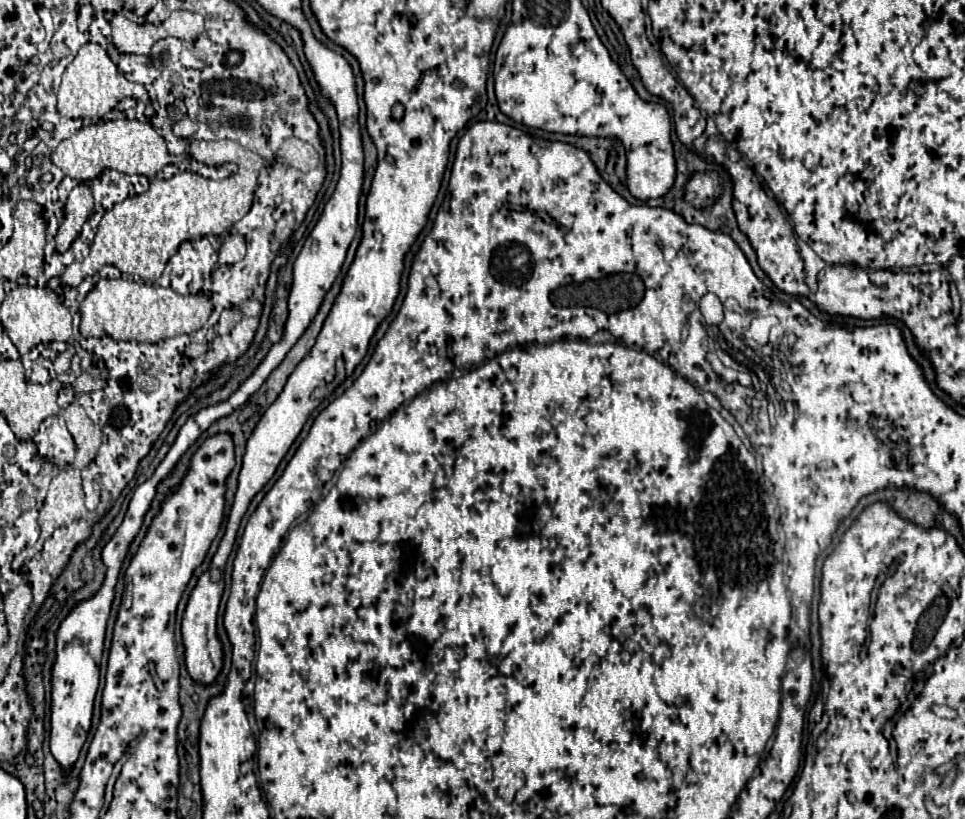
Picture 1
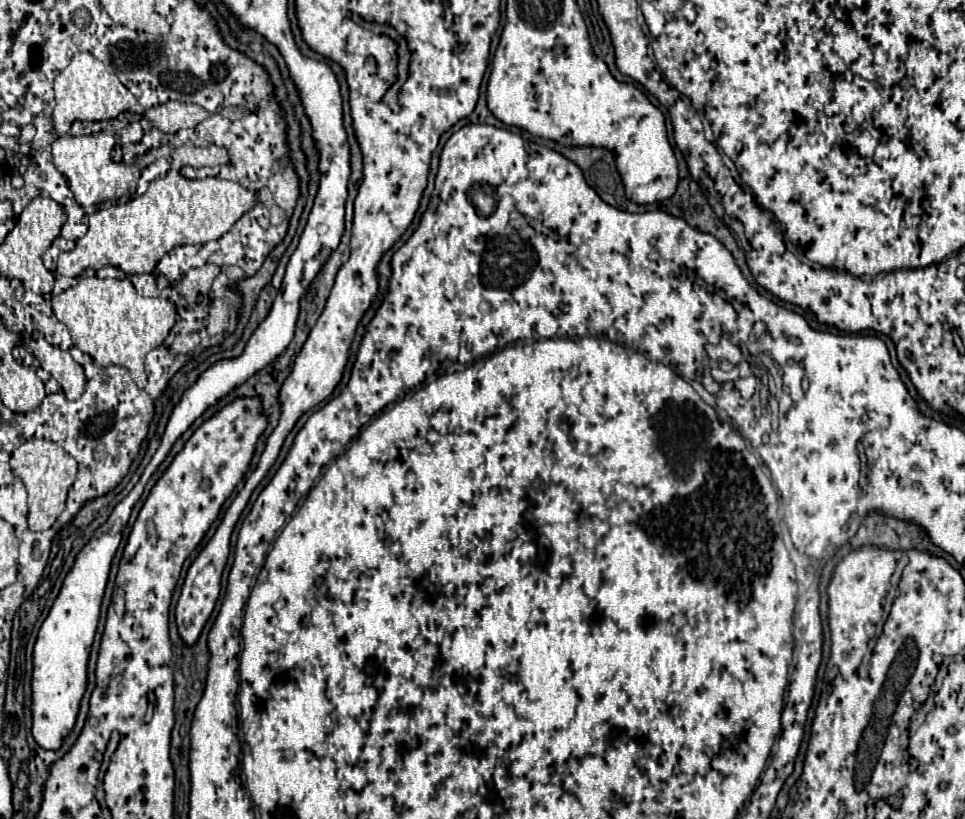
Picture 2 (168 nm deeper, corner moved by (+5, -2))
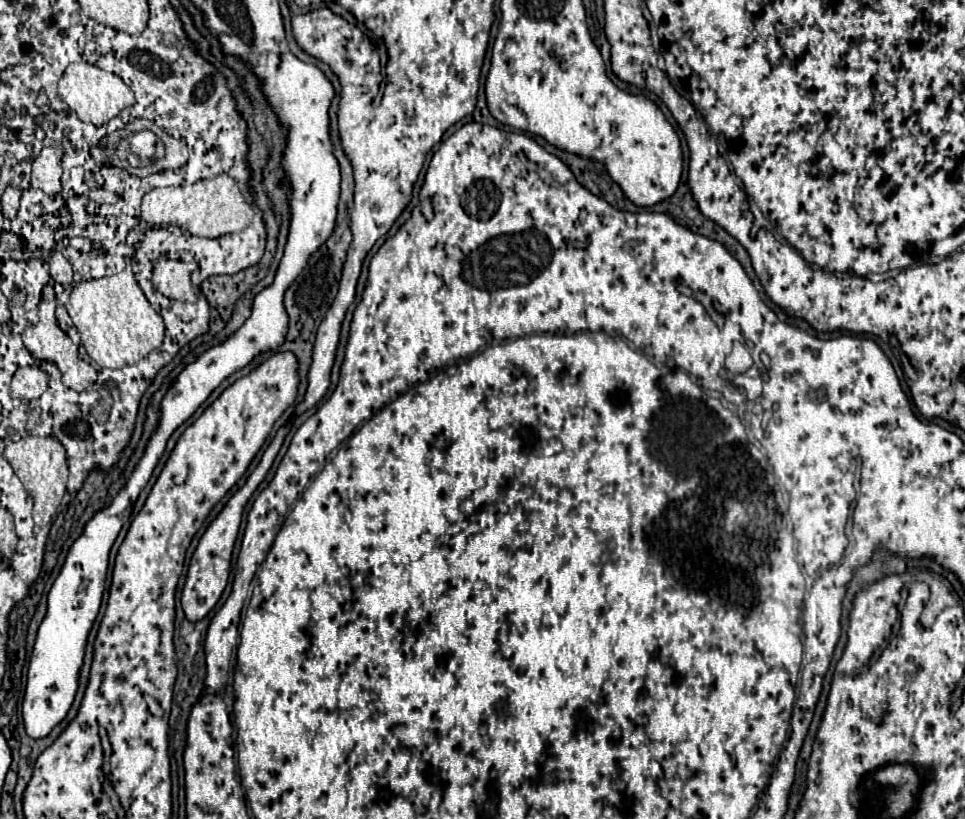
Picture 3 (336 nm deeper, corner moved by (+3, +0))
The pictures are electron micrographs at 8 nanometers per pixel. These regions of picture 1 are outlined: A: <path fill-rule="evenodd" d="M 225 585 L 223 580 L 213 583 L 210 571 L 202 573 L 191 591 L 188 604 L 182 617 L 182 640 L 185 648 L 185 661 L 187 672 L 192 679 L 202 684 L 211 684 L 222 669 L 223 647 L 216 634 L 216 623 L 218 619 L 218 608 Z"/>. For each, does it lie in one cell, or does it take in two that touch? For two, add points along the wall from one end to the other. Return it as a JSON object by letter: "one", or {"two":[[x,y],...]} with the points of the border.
{"A":"one"}

